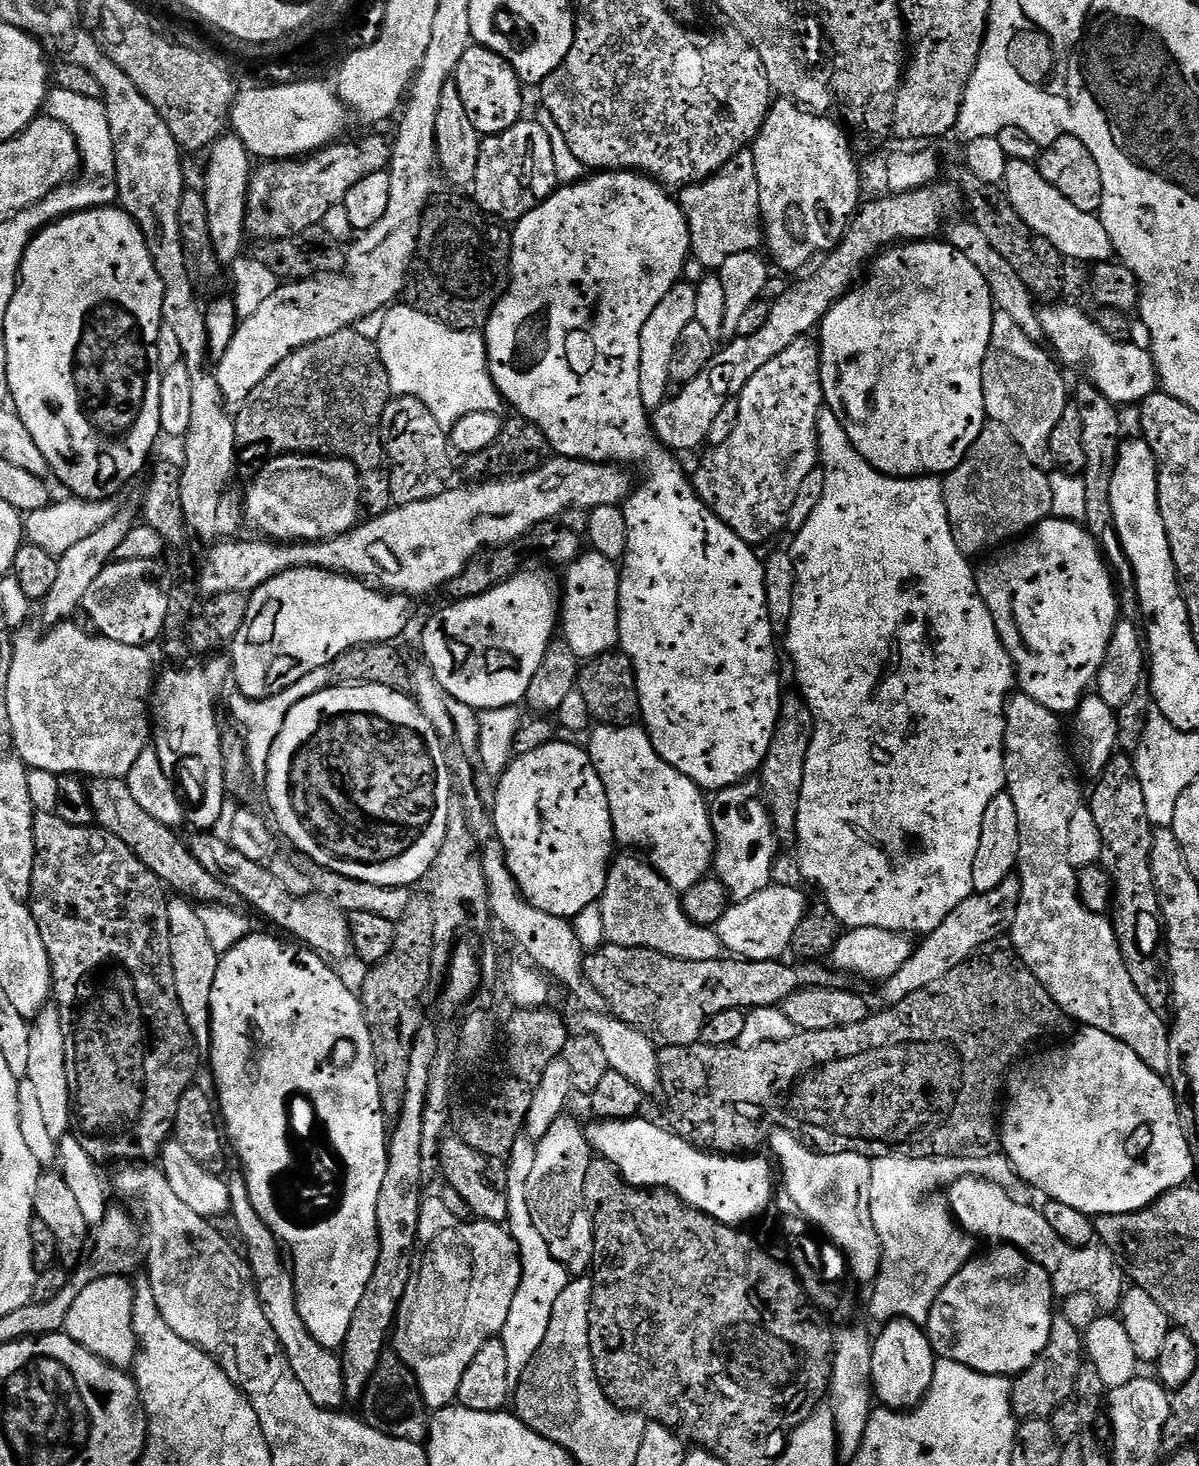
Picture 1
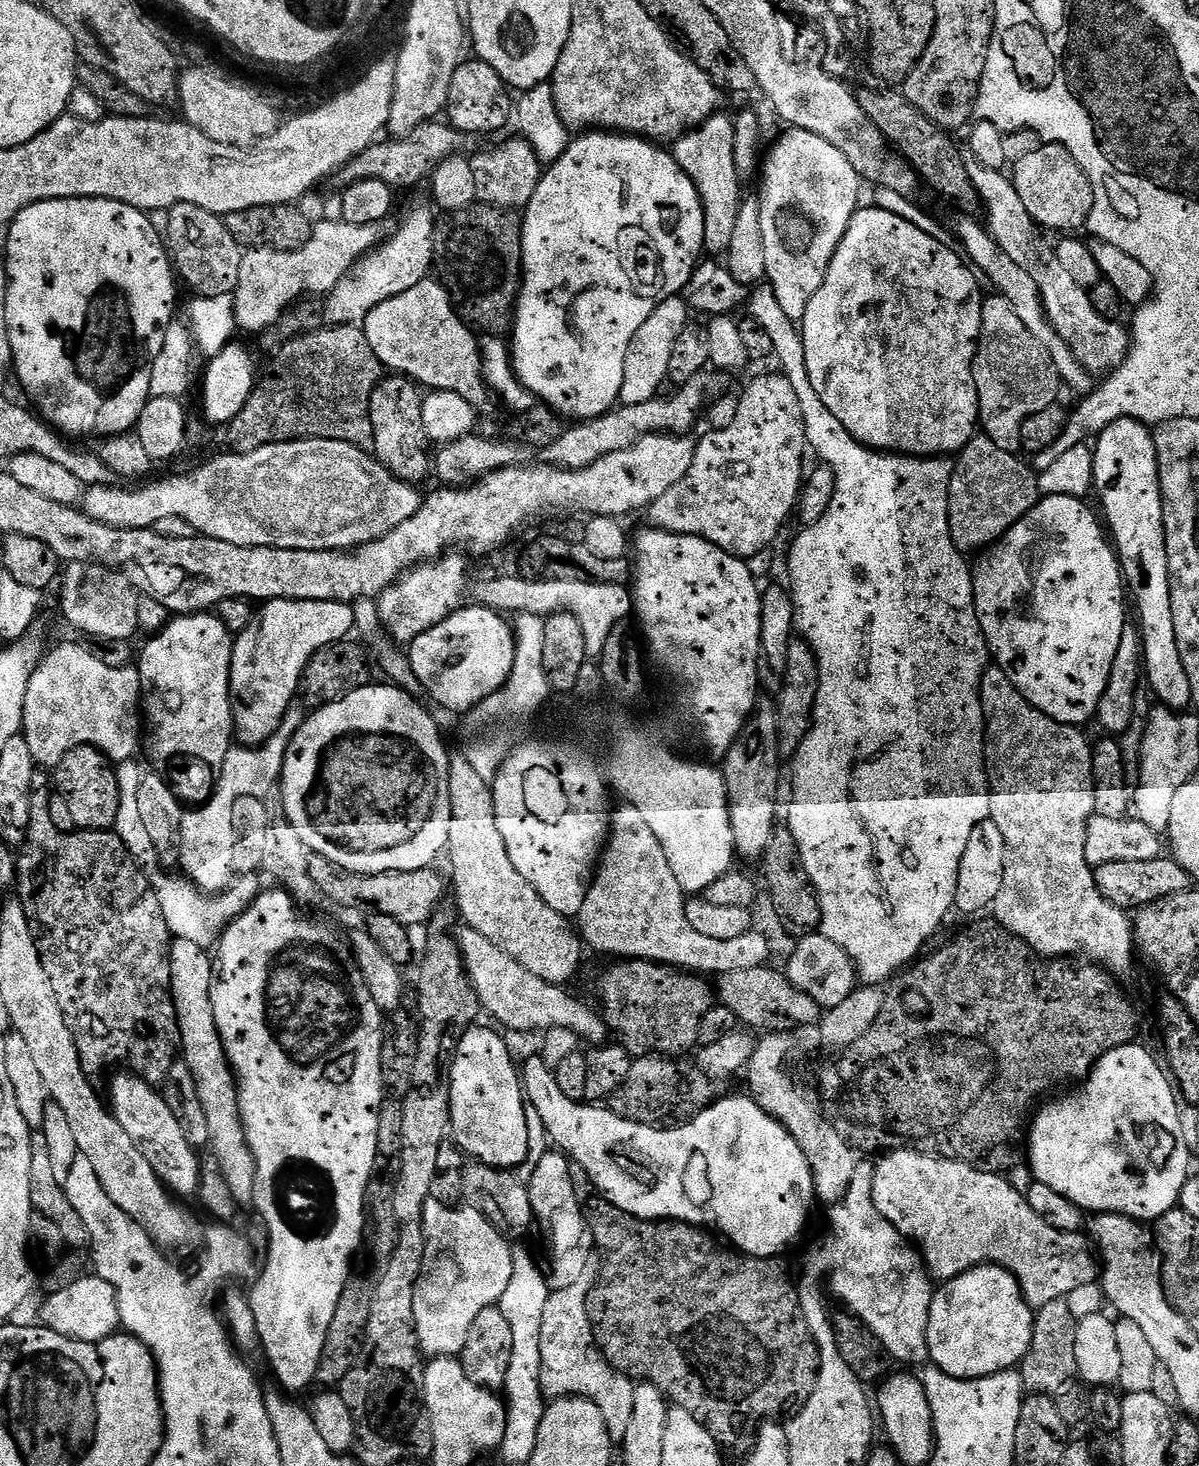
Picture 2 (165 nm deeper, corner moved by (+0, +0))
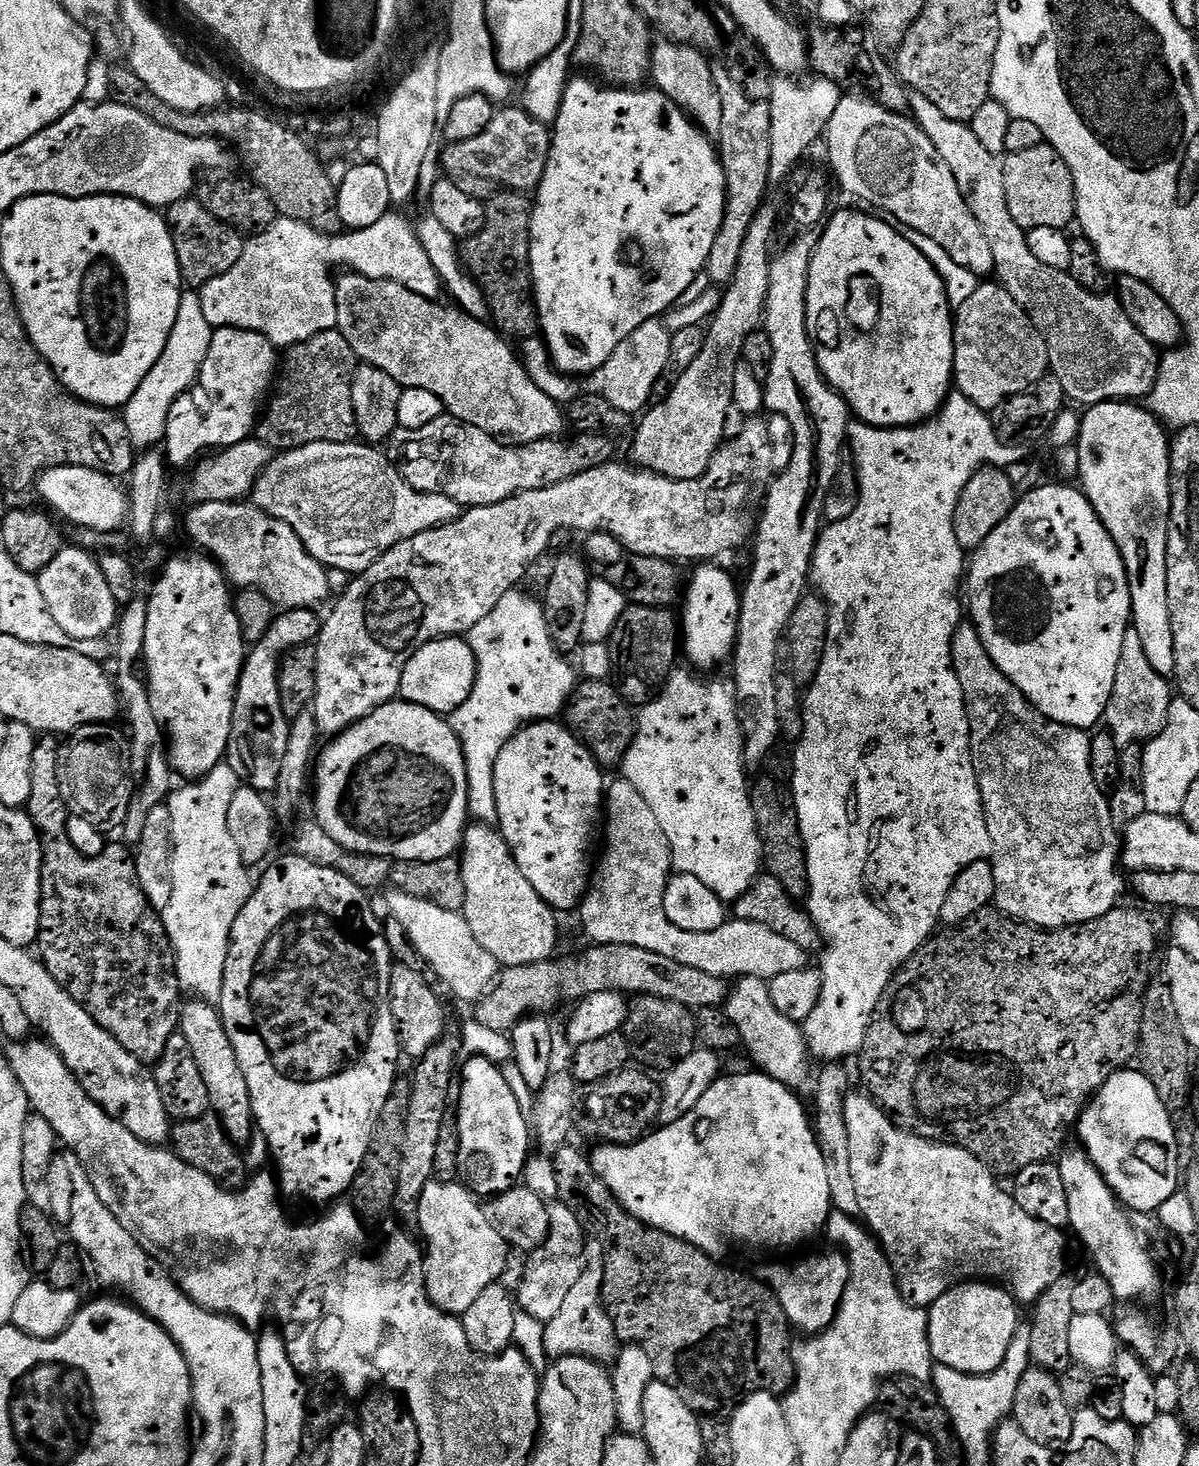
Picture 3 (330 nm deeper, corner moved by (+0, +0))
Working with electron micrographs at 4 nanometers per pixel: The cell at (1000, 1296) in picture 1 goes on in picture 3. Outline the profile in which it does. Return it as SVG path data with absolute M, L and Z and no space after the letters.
M965 1282L956 1285L932 1307L928 1314L928 1341L933 1361L945 1368L984 1376L1006 1358L1006 1350L1018 1327L1017 1301L1007 1287L992 1282Z

